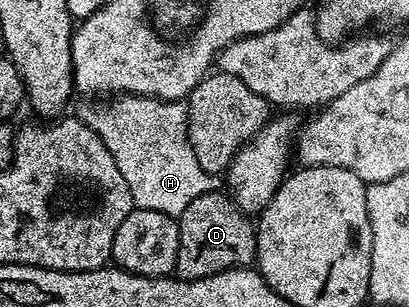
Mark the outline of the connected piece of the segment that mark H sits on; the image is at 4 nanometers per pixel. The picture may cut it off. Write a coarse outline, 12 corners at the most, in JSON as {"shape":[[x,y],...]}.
{"shape":[[125,94],[77,110],[137,210],[178,219],[216,189],[187,107]]}

